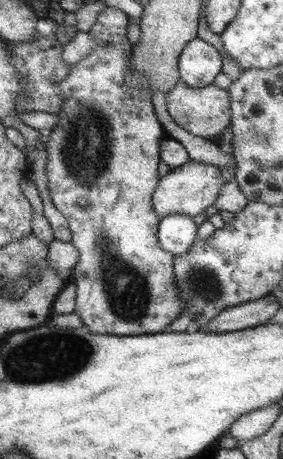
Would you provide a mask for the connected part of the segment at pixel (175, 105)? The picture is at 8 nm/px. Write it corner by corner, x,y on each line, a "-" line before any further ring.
178,81
178,84
167,92
165,99
172,120
194,136
211,140
218,134
223,134
232,122
228,90
222,89
214,83
204,86
204,88
194,88
194,86
188,86
188,84

